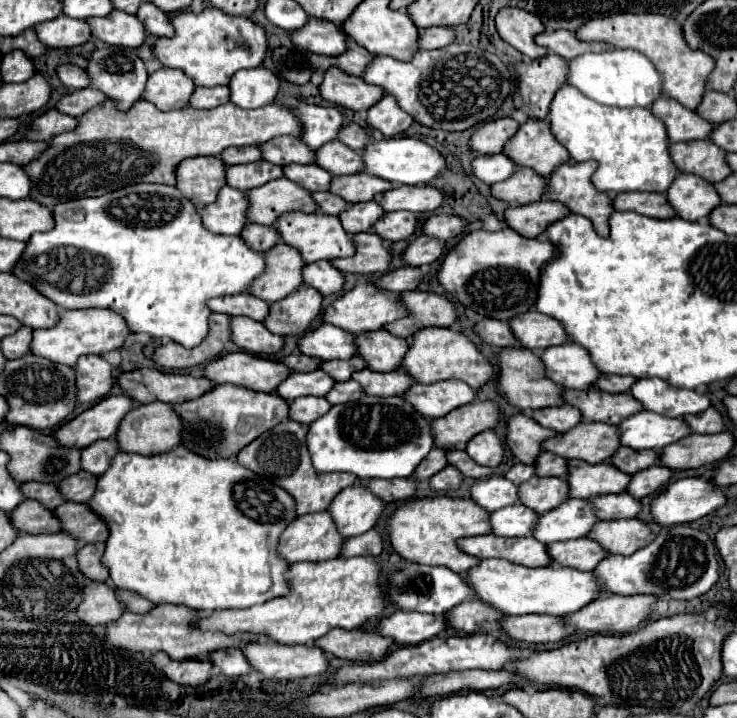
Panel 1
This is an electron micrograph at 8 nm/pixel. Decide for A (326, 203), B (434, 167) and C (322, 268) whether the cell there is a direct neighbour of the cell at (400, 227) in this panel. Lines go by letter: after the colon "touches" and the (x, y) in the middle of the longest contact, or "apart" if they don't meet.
A: apart
B: apart
C: apart

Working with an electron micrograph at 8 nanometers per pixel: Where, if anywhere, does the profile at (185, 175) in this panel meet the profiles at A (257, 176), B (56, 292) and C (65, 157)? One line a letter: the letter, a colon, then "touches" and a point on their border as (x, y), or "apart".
A: touches (225, 175)
B: touches (185, 196)
C: touches (187, 158)

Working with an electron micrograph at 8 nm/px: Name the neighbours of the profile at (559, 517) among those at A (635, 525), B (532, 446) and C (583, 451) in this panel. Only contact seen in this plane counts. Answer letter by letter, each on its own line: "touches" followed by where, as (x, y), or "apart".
A: touches (592, 527)
B: apart
C: apart

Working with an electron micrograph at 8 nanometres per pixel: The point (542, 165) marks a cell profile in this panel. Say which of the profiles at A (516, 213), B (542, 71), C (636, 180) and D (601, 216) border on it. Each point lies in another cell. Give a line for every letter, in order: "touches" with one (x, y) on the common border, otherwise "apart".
A: apart
B: touches (536, 119)
C: touches (557, 140)
D: touches (557, 168)

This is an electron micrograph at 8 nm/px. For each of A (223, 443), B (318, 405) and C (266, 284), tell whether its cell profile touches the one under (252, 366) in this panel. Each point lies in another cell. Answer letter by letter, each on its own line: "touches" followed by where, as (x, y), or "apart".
A: touches (244, 387)
B: apart
C: apart

